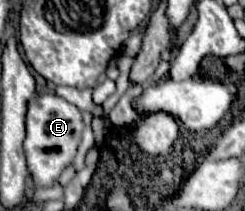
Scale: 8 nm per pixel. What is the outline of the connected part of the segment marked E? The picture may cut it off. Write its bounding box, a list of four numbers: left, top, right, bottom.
[25,94,83,188]

